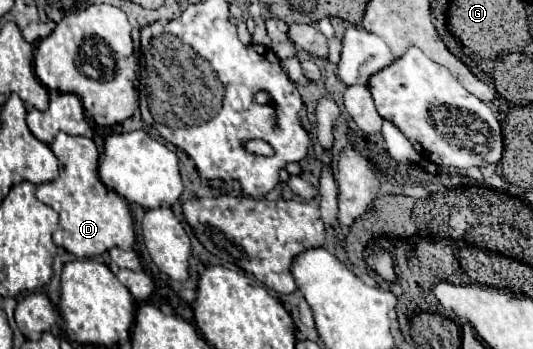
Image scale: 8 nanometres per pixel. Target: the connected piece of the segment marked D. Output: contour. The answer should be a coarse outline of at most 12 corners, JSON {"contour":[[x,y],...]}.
{"contour":[[60,132],[60,176],[36,198],[78,258],[134,246],[128,204],[98,178],[98,148]]}

